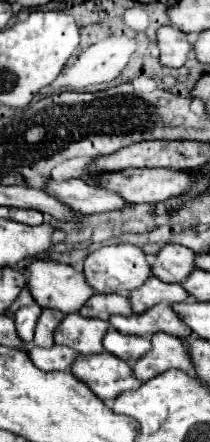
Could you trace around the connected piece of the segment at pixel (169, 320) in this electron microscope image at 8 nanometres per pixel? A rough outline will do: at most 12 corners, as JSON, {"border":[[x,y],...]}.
{"border":[[156,305],[148,313],[108,319],[126,335],[150,337],[168,333],[192,335],[192,329],[170,305]]}

